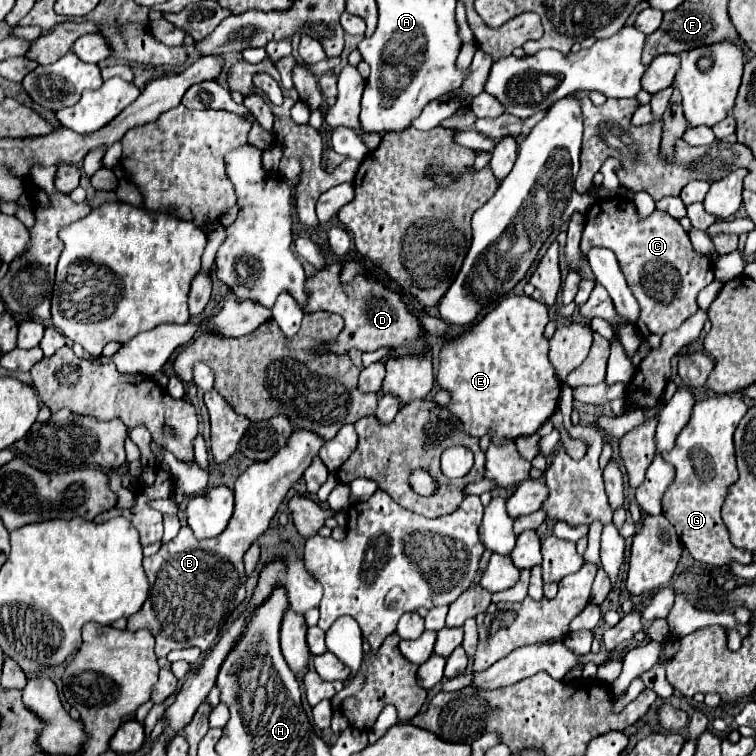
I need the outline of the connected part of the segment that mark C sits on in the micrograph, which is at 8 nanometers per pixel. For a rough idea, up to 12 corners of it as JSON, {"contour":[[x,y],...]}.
{"contour":[[600,198],[582,256],[610,248],[660,348],[714,280],[668,212]]}

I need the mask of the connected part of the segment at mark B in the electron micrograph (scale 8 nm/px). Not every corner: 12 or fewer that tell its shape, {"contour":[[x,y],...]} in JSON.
{"contour":[[292,432],[234,486],[220,536],[182,526],[144,558],[128,630],[158,658],[212,648],[246,598],[244,552],[324,442]]}

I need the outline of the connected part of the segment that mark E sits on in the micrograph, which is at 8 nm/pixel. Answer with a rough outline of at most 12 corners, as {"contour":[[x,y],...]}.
{"contour":[[508,296],[442,346],[470,436],[534,434],[558,406],[548,308]]}

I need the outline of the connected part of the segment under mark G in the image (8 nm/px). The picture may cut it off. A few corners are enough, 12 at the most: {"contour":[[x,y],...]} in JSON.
{"contour":[[740,396],[696,402],[664,460],[664,516],[700,562],[752,562],[720,508],[738,480]]}

